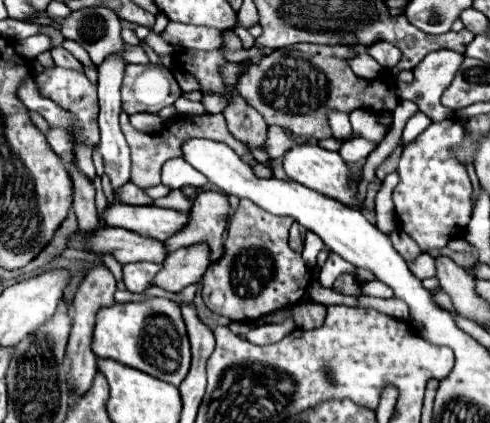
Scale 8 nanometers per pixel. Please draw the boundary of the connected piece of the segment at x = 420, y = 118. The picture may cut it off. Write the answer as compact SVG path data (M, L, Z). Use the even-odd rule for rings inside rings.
M417 112L413 118L409 118L409 122L407 122L405 130L403 130L403 146L409 144L409 140L417 138L427 126L429 126L429 118L425 114L421 114L421 112Z

